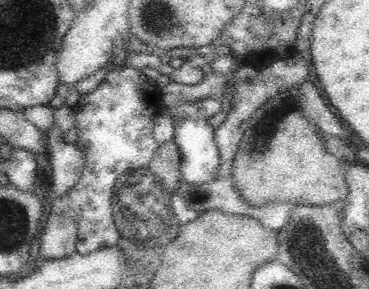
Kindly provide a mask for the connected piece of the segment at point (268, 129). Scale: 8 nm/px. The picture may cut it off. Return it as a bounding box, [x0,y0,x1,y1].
[230,88,349,207]

